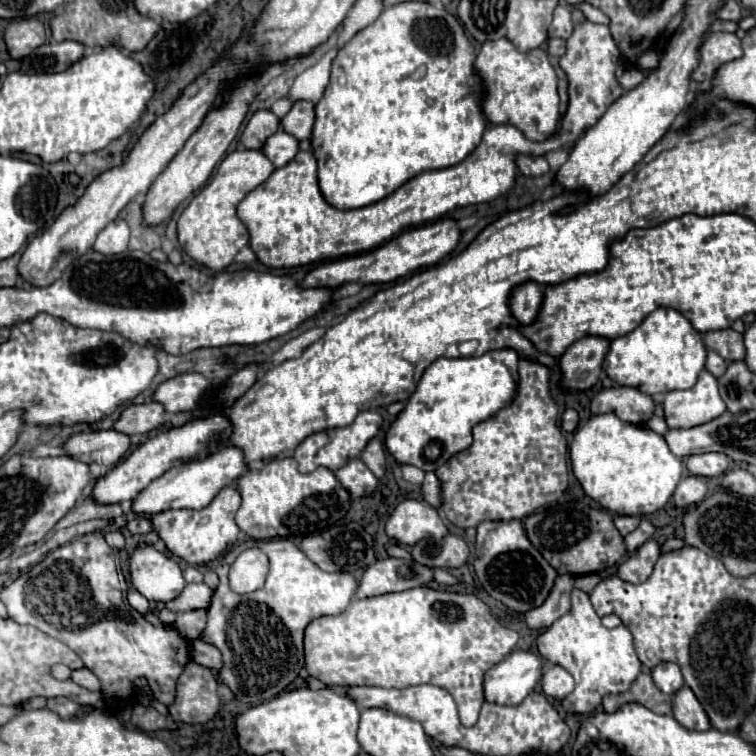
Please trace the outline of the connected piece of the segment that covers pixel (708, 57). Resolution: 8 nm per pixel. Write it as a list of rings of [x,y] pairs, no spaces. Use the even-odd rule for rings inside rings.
[[[710,33],[702,41],[698,53],[700,53],[700,63],[694,69],[692,79],[704,83],[714,77],[716,69],[722,63],[742,57],[742,47],[740,47],[740,39],[734,33]]]

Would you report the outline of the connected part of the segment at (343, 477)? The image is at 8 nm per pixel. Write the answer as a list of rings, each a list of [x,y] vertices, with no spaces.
[[[358,457],[350,459],[344,467],[340,467],[336,471],[336,477],[350,491],[350,495],[354,495],[354,497],[362,497],[366,493],[372,493],[376,483],[378,483],[374,473]]]

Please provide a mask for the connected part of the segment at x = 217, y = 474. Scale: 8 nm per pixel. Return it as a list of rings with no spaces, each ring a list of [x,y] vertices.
[[[222,447],[222,451],[216,451],[206,459],[198,459],[194,463],[182,463],[182,467],[172,467],[170,471],[166,471],[166,475],[154,479],[154,483],[150,483],[134,497],[132,511],[144,515],[156,515],[168,509],[202,509],[218,495],[222,487],[238,479],[244,469],[246,463],[242,451],[236,447]]]

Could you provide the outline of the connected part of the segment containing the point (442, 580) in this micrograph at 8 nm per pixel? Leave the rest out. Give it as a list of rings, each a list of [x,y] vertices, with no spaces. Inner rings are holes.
[[[435,568],[433,569],[433,576],[435,578],[435,581],[440,585],[454,585],[456,583],[460,583],[461,581],[455,577],[454,575],[451,575],[451,572],[446,569],[441,568]]]

